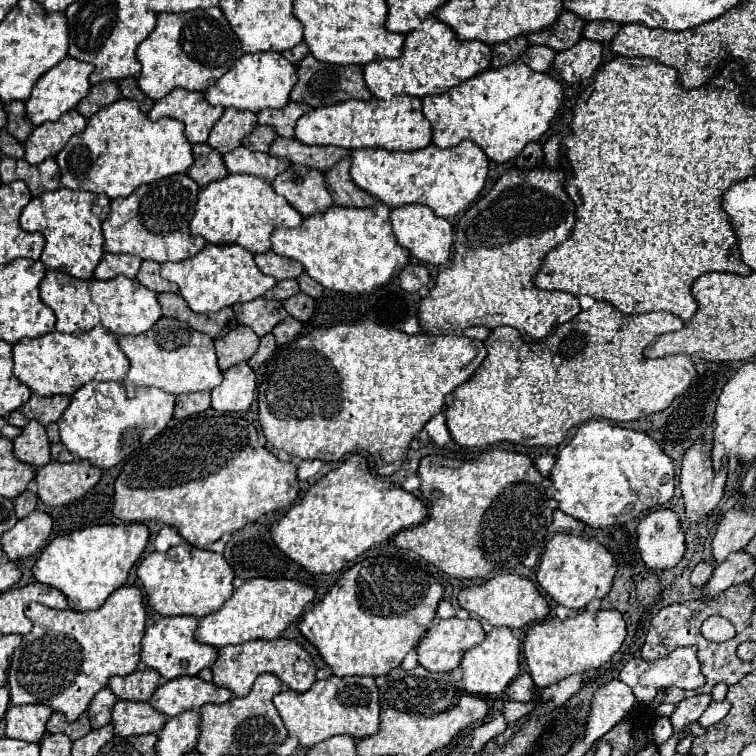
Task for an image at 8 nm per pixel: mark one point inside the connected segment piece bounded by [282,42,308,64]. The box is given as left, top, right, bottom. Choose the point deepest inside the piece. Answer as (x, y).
(295, 54)

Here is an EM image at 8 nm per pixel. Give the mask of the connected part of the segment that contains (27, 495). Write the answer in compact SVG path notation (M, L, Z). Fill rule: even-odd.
M24 490L20 496L14 498L14 510L16 510L16 516L18 516L18 518L28 516L28 514L36 508L36 504L38 504L38 496L36 496L34 492L30 492L30 490Z

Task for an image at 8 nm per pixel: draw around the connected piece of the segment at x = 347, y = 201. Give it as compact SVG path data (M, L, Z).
M344 158L324 174L328 192L332 194L334 204L338 204L338 206L356 206L356 208L364 208L364 206L370 206L370 204L374 206L378 200L374 196L370 196L368 192L360 190L350 180L348 170L350 170L350 158Z

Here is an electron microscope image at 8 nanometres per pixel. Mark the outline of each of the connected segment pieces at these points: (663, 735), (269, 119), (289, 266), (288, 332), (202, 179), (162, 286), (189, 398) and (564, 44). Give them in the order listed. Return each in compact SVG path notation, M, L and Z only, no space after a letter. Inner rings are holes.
M654 718L652 732L654 732L654 743L657 746L660 746L662 742L666 742L674 734L674 728L670 724L670 718Z
M288 102L284 106L284 110L262 110L260 114L256 114L258 124L266 124L272 126L276 130L278 136L286 136L286 138L294 138L294 126L298 122L298 118L302 114L306 114L310 108L306 104L296 104L296 102Z
M272 250L268 252L262 252L262 254L256 254L254 256L254 262L258 264L258 268L266 274L266 276L272 276L276 280L284 280L284 278L298 278L304 268L300 262L296 260L290 260L290 258L282 258L278 254L274 254Z
M286 316L280 324L276 324L272 334L274 334L278 346L286 346L286 344L290 344L300 334L300 330L302 330L302 322L298 322L292 316Z
M194 144L192 154L194 154L194 164L188 168L186 174L192 180L196 180L196 184L200 184L200 188L204 188L206 184L220 180L228 174L222 154L216 152L210 144Z
M152 260L142 262L142 266L140 266L138 274L136 274L136 280L142 286L150 288L152 292L156 292L156 294L160 294L160 292L178 292L176 284L172 284L172 282L168 282L168 280L164 280L160 276L160 264L152 262Z
M194 392L194 394L178 394L174 406L174 418L186 418L210 408L210 392Z
M562 12L560 20L556 20L552 28L544 32L532 32L532 36L526 36L526 38L528 38L528 44L542 44L560 52L560 50L572 48L582 38L584 24L586 22L580 16L572 12Z

